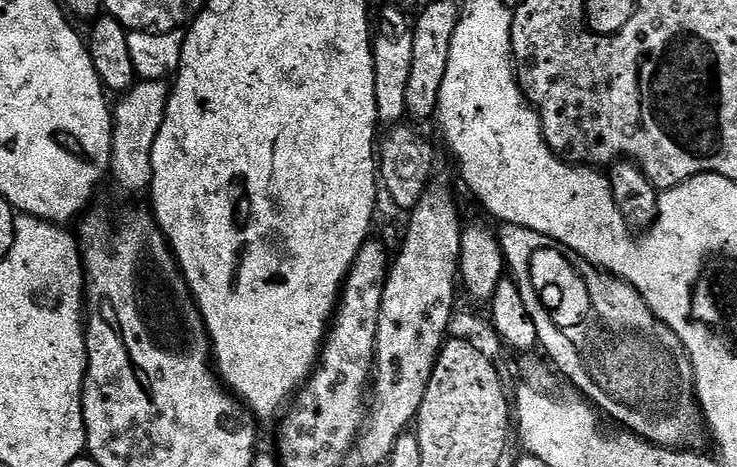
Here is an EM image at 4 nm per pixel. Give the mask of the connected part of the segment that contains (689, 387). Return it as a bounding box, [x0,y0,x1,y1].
[496,223,706,450]

